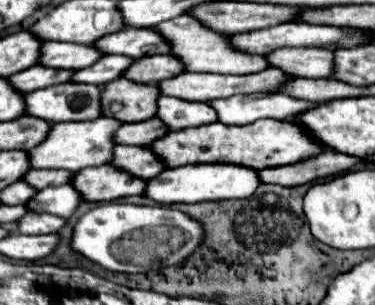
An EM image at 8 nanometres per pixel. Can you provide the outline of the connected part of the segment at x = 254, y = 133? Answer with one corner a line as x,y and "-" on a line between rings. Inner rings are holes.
256,120
246,126
226,126
220,122
184,128
180,132
168,132
168,136
158,138
148,146
166,168
178,168
188,164
240,164
246,168
262,170
272,166
284,166
300,162
308,156
316,156
322,150
296,122
280,120

